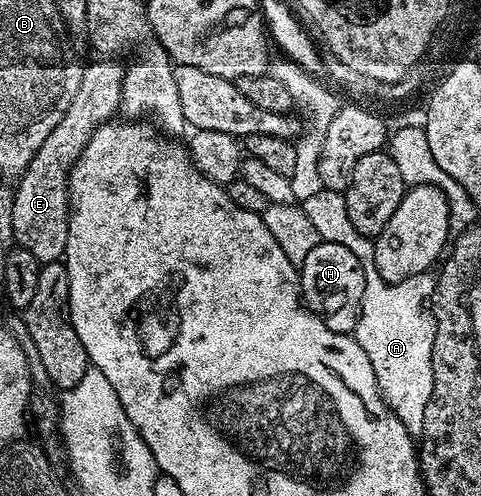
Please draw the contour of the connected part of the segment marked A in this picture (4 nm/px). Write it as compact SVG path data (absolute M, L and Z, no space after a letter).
M323 189L317 194L313 194L308 200L300 203L302 211L308 213L308 221L312 221L312 226L316 229L319 240L323 243L335 243L344 245L356 253L360 265L364 269L364 297L362 298L362 308L356 329L352 332L352 337L360 345L362 354L368 357L370 371L376 373L378 388L382 394L381 402L404 421L408 433L415 437L421 436L424 429L424 409L428 405L428 397L432 397L432 337L436 337L436 321L432 317L430 302L434 292L433 274L413 275L399 283L386 283L384 277L376 269L374 260L374 244L371 236L356 233L356 228L352 221L348 221L348 205L346 197L340 191L328 191Z

